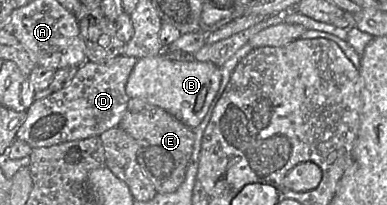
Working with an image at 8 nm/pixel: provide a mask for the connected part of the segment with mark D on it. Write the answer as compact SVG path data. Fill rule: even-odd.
M122 55L105 63L85 61L66 87L32 103L16 139L36 149L99 136L108 129L118 127L130 100L125 86L137 60Z

